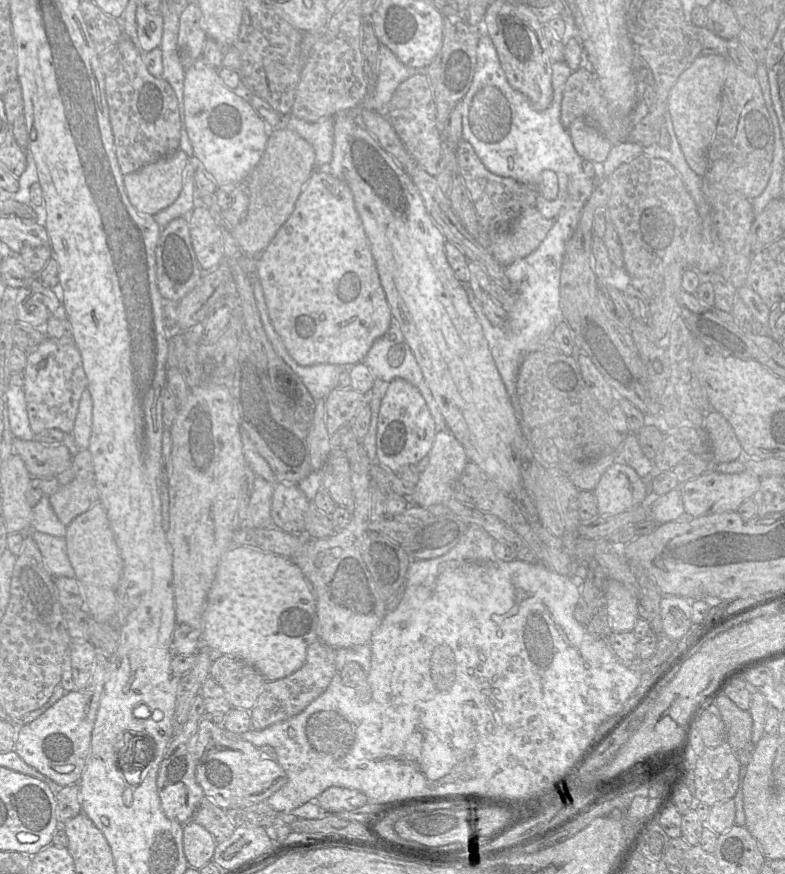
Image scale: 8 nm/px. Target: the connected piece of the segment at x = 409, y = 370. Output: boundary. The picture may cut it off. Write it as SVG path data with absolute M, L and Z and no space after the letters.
M392 317L388 330L373 342L361 362L376 379L391 382L396 378L403 378L416 386L433 418L438 419L438 405L395 318Z

